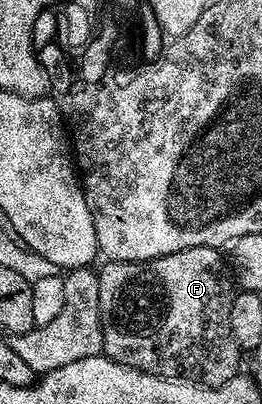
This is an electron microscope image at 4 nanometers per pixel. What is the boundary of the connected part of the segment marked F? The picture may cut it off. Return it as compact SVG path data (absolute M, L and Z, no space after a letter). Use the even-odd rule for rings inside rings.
M191 247L190 249L182 249L178 253L170 253L141 263L105 262L103 264L105 267L99 268L98 271L100 277L98 281L98 301L100 302L100 320L102 321L102 333L104 334L103 354L127 367L137 367L140 371L149 371L155 375L177 375L183 379L192 379L196 383L205 383L208 387L220 387L226 381L234 378L241 370L240 358L242 358L240 346L234 341L230 329L230 305L234 294L234 279L226 266L225 256L223 259L220 255L223 254L215 247Z

